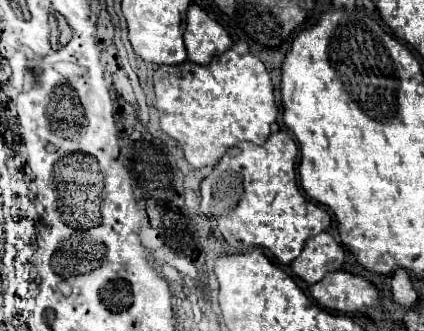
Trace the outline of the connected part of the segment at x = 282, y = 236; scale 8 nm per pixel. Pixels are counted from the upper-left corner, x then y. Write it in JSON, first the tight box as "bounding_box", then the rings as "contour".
{"bounding_box":[202,132,330,264],"contour":[[[286,132],[270,134],[262,146],[238,142],[202,180],[202,214],[216,220],[224,240],[240,250],[266,248],[280,264],[290,264],[304,242],[330,226],[330,214],[308,200],[296,186],[294,160],[298,146]]]}

